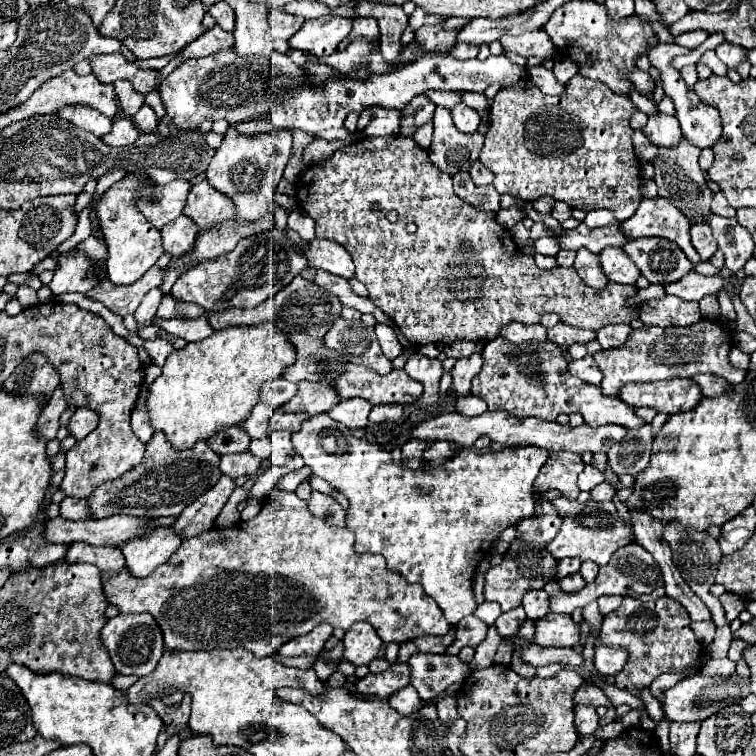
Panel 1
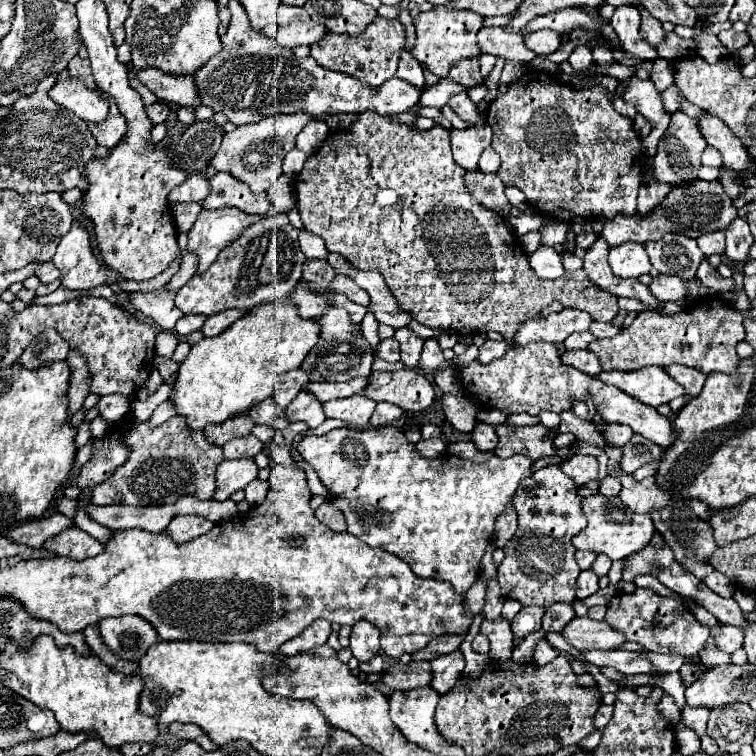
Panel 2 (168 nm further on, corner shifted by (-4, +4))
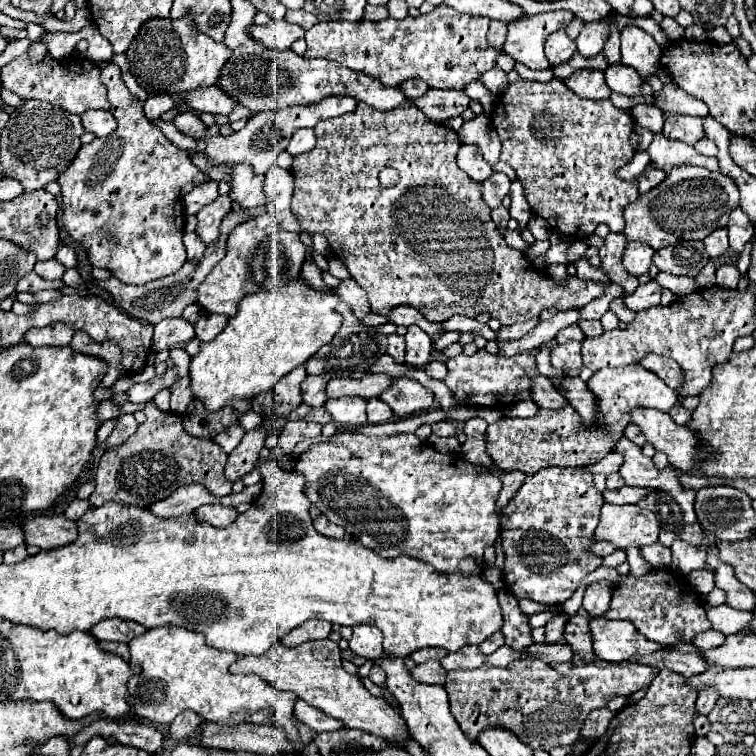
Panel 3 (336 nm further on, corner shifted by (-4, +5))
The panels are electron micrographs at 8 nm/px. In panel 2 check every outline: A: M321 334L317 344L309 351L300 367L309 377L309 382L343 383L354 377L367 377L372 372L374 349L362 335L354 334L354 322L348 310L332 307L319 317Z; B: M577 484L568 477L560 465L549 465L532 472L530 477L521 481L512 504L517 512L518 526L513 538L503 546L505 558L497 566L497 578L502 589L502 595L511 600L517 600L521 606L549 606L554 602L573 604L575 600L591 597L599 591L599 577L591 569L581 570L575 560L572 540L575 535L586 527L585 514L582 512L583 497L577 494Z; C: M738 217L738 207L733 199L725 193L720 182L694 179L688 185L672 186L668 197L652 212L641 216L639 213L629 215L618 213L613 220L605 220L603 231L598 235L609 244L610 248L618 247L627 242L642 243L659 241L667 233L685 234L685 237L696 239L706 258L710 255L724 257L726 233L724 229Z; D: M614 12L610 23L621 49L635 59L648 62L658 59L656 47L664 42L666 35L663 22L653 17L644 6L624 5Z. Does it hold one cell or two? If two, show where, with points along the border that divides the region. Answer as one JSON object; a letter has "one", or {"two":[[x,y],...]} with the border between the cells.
{"A":"one","B":{"two":[[582,570],[575,581],[576,599]]},"C":{"two":[[723,230],[706,232],[696,239]]},"D":{"two":[[638,6],[640,19],[639,34],[655,48]]}}

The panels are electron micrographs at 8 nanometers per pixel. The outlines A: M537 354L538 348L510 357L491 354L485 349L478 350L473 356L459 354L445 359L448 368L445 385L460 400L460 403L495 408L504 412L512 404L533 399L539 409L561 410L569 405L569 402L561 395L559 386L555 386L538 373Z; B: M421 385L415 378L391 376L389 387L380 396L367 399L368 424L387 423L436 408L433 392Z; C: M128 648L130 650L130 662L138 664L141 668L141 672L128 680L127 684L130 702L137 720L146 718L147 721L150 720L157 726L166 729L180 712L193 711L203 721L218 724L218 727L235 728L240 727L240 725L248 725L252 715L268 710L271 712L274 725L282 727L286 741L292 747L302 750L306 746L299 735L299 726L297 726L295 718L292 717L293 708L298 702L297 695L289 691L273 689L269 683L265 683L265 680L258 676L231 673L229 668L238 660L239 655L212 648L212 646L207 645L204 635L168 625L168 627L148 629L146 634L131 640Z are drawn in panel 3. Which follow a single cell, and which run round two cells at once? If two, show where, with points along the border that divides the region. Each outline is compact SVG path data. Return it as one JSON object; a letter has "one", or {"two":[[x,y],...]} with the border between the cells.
{"A":{"two":[[538,373],[531,380],[532,398]]},"B":{"two":[[377,397],[382,399],[391,408],[392,414],[395,417]]},"C":"one"}

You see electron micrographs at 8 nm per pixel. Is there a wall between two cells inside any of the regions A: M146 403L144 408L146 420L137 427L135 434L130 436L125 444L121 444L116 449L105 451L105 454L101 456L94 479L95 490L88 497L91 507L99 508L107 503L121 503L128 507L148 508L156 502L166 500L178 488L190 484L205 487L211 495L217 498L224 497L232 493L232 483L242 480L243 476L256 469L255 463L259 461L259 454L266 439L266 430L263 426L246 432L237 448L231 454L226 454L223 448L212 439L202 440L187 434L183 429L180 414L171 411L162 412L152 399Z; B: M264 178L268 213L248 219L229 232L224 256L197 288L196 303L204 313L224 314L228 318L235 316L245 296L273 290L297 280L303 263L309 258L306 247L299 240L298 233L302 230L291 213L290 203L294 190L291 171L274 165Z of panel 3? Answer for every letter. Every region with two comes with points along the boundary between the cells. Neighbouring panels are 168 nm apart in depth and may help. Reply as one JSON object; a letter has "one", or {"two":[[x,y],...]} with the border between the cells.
{"A":{"two":[[228,454],[227,459],[223,463],[223,474],[227,480],[232,482]]},"B":{"two":[[267,213],[284,228],[297,233]]}}

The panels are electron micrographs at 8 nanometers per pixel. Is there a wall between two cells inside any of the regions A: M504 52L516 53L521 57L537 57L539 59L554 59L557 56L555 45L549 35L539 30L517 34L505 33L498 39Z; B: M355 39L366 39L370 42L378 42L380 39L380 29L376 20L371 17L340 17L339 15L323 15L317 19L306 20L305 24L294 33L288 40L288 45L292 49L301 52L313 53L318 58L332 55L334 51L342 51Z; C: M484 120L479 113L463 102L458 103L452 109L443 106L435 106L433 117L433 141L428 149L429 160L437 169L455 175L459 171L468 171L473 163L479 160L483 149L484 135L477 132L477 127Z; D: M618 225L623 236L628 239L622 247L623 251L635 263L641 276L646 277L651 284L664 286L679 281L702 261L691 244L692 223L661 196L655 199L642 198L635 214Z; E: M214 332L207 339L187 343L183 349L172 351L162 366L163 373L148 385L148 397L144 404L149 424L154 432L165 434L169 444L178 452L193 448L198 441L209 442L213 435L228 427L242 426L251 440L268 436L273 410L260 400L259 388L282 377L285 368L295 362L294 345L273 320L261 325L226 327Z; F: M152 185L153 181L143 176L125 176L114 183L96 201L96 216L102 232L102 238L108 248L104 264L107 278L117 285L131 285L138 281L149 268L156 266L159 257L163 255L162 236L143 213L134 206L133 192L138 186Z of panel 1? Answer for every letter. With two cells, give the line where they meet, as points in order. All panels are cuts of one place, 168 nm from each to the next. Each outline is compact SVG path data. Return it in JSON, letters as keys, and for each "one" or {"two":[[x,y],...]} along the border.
{"A":"one","B":{"two":[[353,18],[351,30],[336,46],[337,49]]},"C":{"two":[[451,109],[452,121],[462,132],[476,132]]},"D":{"two":[[628,240],[646,236],[661,236],[672,240],[693,265]]},"E":{"two":[[260,400],[250,410],[242,426]]},"F":"one"}

